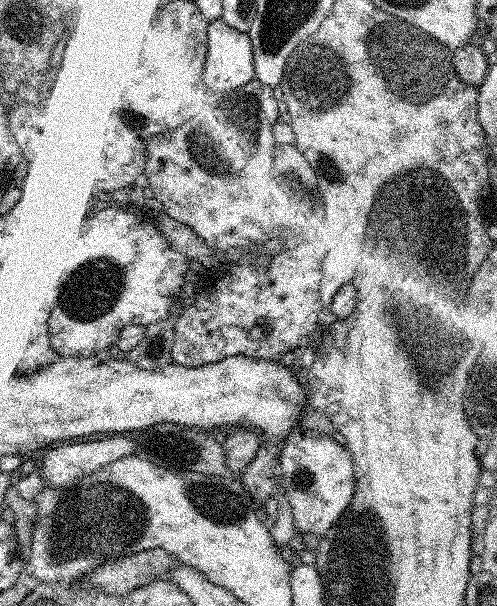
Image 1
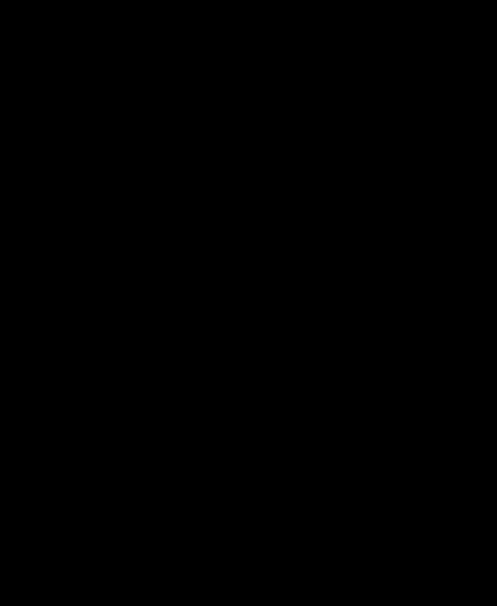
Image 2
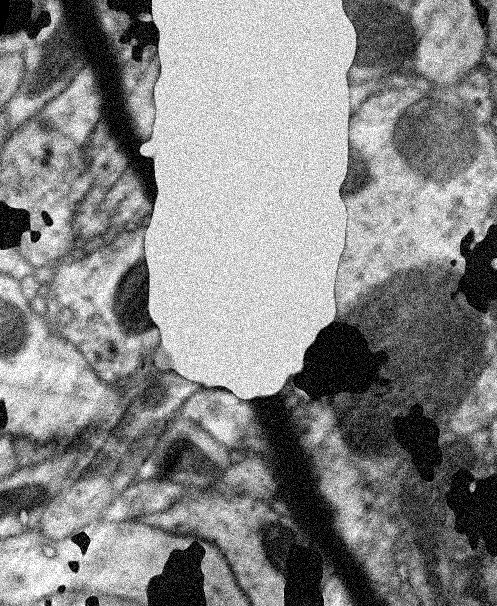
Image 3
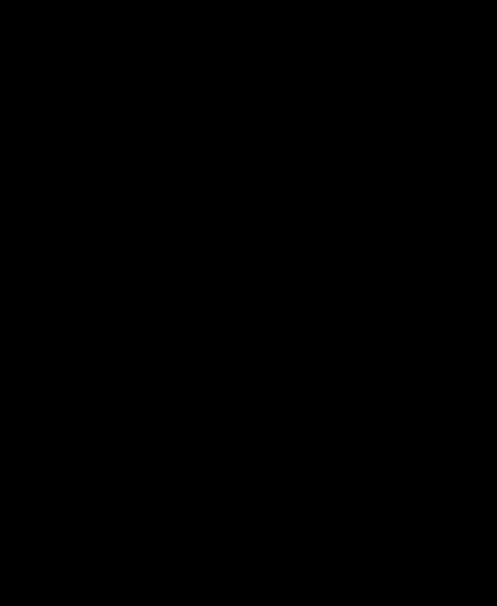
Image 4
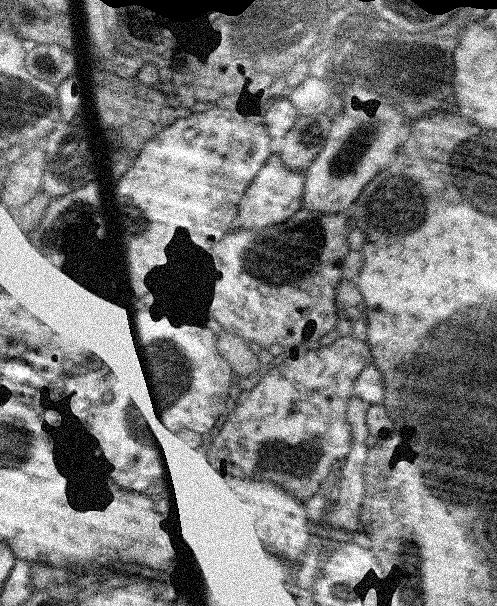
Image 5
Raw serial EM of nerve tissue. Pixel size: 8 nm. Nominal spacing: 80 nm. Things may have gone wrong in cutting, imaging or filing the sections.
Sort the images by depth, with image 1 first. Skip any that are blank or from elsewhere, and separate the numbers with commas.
1, 5, 3

